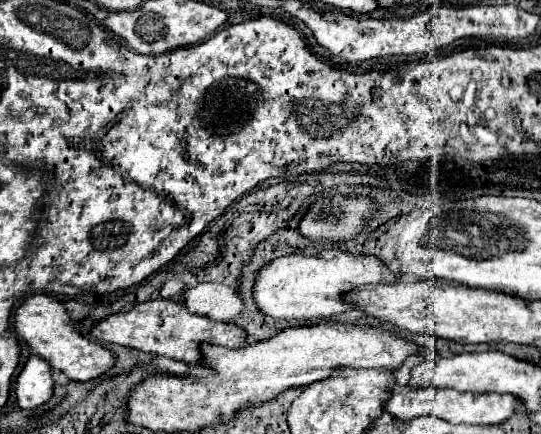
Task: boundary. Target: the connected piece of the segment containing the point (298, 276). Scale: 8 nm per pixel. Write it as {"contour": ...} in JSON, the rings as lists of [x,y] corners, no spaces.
{"contour":[[[290,254],[278,260],[272,260],[258,274],[258,282],[254,286],[254,300],[260,310],[272,318],[306,318],[306,320],[322,320],[348,310],[354,310],[354,304],[344,300],[346,294],[354,292],[364,284],[392,284],[402,274],[394,274],[380,258],[376,256],[356,256],[356,254],[336,254],[326,260],[320,256],[300,256]]]}

